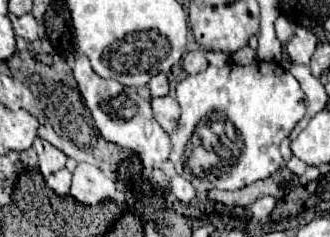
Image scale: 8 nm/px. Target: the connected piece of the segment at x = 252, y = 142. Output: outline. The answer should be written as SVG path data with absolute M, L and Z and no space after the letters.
M254 61L244 67L230 63L222 69L208 65L204 73L188 75L178 83L176 99L182 107L182 115L176 131L170 135L172 141L170 161L176 165L178 173L184 173L186 143L192 137L194 127L202 119L206 119L208 113L222 111L226 113L228 121L232 121L232 125L236 127L244 143L240 157L230 167L230 171L210 181L210 187L226 191L238 191L240 187L246 187L258 179L270 177L278 167L282 167L284 161L280 155L280 143L292 133L296 123L306 113L306 95L300 89L300 83L278 63L266 63L266 61Z

